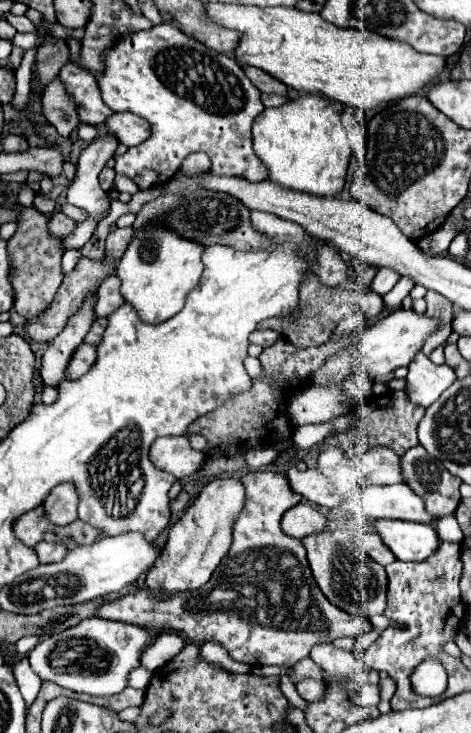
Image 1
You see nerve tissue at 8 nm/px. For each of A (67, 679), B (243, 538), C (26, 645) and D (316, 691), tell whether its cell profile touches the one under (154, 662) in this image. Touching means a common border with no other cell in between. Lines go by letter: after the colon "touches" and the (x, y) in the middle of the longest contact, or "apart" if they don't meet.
A: touches (145, 649)
B: touches (164, 632)
C: apart
D: apart

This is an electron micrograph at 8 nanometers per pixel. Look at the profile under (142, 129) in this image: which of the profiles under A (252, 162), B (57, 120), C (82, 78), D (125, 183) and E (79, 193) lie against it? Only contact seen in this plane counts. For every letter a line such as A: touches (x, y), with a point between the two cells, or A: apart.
A: touches (143, 118)
B: apart
C: touches (107, 118)
D: apart
E: touches (113, 136)

